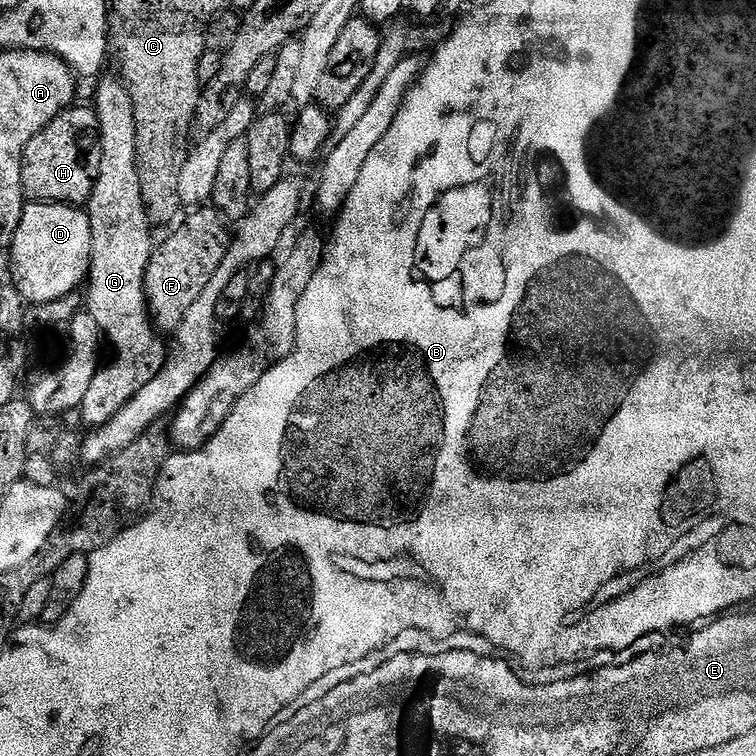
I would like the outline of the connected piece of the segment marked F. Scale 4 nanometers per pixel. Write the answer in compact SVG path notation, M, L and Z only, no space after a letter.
M200 206L193 209L190 216L160 245L153 249L147 264L144 279L144 295L149 316L157 325L164 325L168 330L180 324L186 306L202 294L203 287L210 282L210 277L221 265L229 243L226 232L226 220L212 206Z

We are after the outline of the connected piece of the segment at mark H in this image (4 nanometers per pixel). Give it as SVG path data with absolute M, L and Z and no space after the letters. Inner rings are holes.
M69 106L59 112L26 146L22 154L22 190L24 199L37 204L87 205L96 181L97 157L80 145L84 132L95 133L96 114L91 107Z

